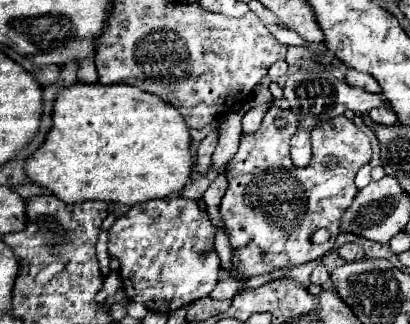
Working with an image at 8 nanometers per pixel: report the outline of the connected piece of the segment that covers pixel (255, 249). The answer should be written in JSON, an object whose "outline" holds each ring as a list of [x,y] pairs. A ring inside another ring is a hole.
{"outline":[[[276,106],[270,108],[260,128],[242,136],[234,160],[230,160],[224,170],[228,190],[222,198],[220,214],[232,244],[234,268],[248,278],[320,260],[328,250],[332,250],[338,236],[340,216],[358,192],[354,176],[362,164],[370,162],[370,142],[366,134],[346,116],[336,116],[310,132],[310,166],[294,168],[290,158],[290,138],[296,128],[298,120],[290,110],[280,110]],[[278,116],[288,120],[284,130],[274,126],[274,118]],[[318,228],[328,230],[328,242],[312,242],[310,236]]]}

